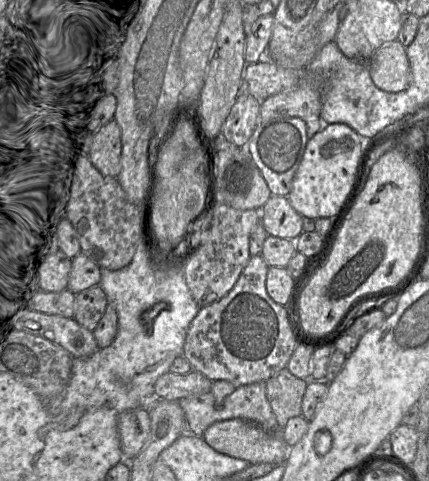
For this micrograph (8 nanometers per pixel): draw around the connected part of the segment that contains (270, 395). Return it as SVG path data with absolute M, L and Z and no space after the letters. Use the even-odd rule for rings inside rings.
M283 368L266 382L266 395L282 430L290 418L302 415L302 400L308 381Z

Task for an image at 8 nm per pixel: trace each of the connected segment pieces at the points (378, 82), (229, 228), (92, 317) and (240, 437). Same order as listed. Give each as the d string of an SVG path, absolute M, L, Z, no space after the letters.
M397 39L384 43L368 62L374 84L385 92L397 93L411 85L411 68L404 47Z
M218 203L202 230L186 246L182 253L185 282L200 308L219 300L234 287L251 257L251 230L260 222L261 210L237 210Z
M92 286L74 296L73 310L75 319L84 328L93 331L108 305L101 287Z
M240 418L213 423L204 431L202 438L217 452L234 458L243 459L250 464L286 464L287 453L290 448L280 435L268 433L258 425Z

